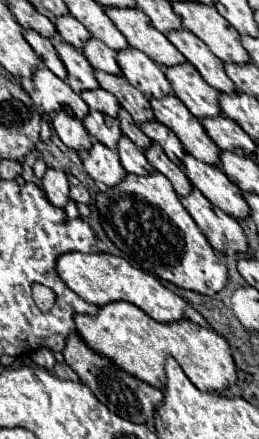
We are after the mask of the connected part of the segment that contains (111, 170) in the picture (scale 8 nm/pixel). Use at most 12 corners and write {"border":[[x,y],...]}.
{"border":[[98,141],[82,155],[96,183],[114,187],[126,177],[118,153]]}

